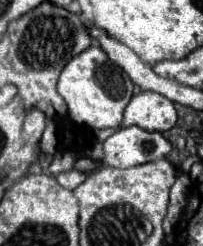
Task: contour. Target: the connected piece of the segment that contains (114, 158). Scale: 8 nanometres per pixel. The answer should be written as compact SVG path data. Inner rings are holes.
M136 125L114 131L104 141L104 165L126 169L148 161L164 159L172 145L160 131L144 131Z

